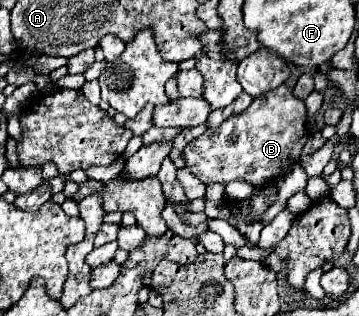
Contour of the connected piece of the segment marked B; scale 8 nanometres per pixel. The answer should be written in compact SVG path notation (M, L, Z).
M281 84L279 88L253 98L245 112L229 116L217 130L207 130L203 136L191 140L185 146L183 156L191 174L195 174L203 184L245 180L263 188L267 180L279 178L285 170L299 162L301 150L309 138L305 124L305 104L297 100L285 84Z

